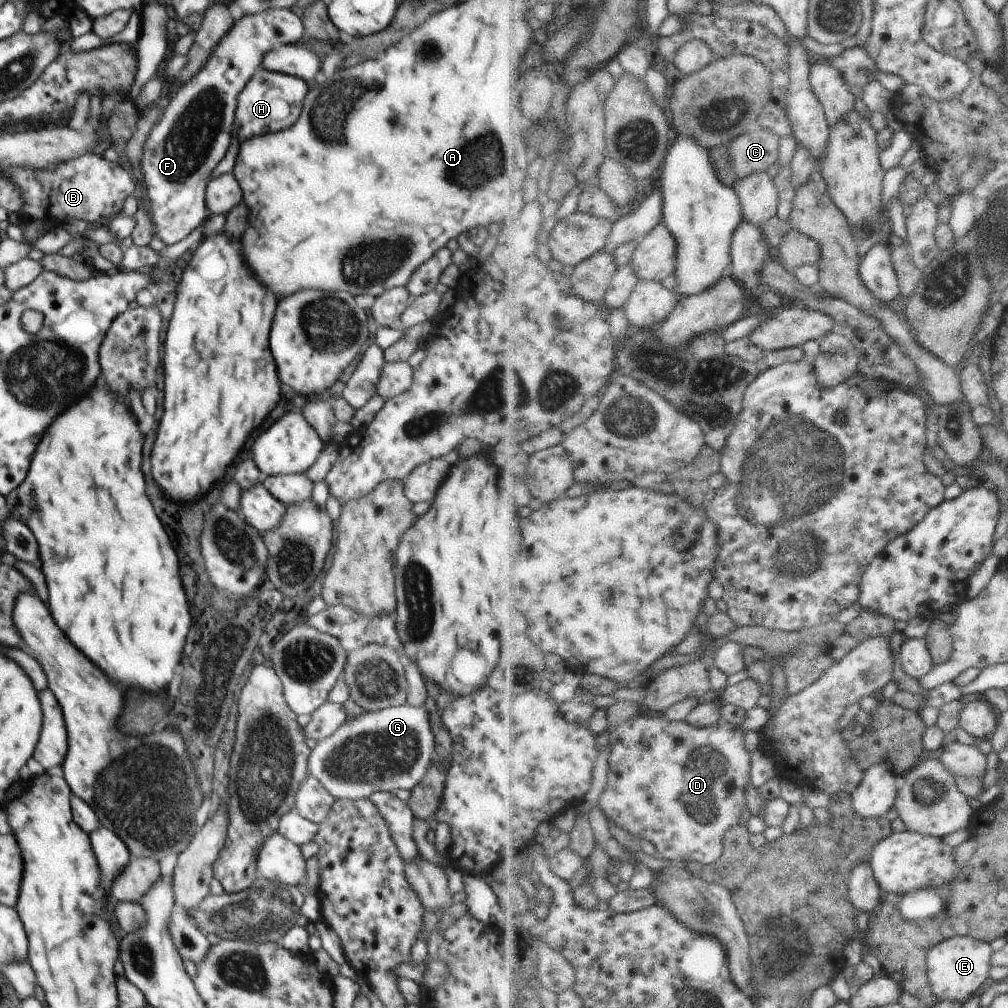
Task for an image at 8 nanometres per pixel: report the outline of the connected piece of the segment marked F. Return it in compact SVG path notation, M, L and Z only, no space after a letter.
M273 8L256 14L244 15L234 22L231 29L222 37L214 54L209 56L204 66L171 97L161 119L152 127L142 147L139 160L141 176L151 202L155 234L166 245L180 242L209 218L210 214L205 203L205 188L208 178L232 144L231 130L235 119L238 95L250 78L254 76L264 55L273 48L298 42L300 38L305 37L305 34L301 18L298 18L291 9Z

